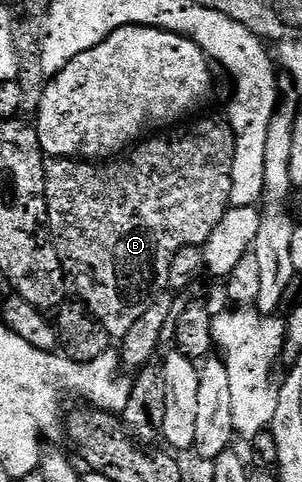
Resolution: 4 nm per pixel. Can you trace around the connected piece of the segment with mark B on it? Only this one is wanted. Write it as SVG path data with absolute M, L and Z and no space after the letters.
M205 117L202 121L192 121L166 128L164 131L134 144L128 150L127 155L106 160L104 163L90 163L85 159L46 160L45 195L49 202L47 219L53 244L56 245L57 254L65 268L65 276L71 282L72 292L73 289L77 292L74 294L89 308L93 318L109 332L110 338L123 339L127 335L127 331L131 331L131 327L135 327L135 323L139 323L139 319L143 319L143 311L147 311L147 307L151 307L151 303L166 292L168 272L171 271L172 260L175 259L176 253L188 245L204 246L211 231L215 231L215 227L219 227L219 221L231 207L232 163L236 153L236 136L233 134L233 128L225 119L212 121L211 118Z

